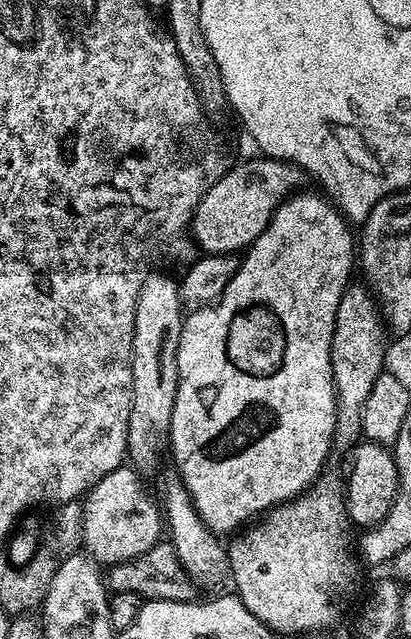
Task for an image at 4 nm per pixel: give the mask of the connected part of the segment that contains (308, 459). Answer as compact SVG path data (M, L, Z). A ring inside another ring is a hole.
M292 194L280 203L273 213L267 228L251 242L242 256L237 273L225 285L223 296L215 300L210 307L192 310L184 318L181 329L181 341L177 345L177 373L179 388L177 401L173 405L173 421L169 432L171 453L175 457L174 470L183 479L191 494L201 521L209 530L216 533L242 528L246 519L264 513L304 494L307 487L319 475L327 454L331 451L331 442L337 439L339 405L335 397L335 381L331 368L331 342L337 317L337 305L341 305L343 291L352 282L351 266L357 263L357 239L347 226L344 212L330 198L319 195Z

